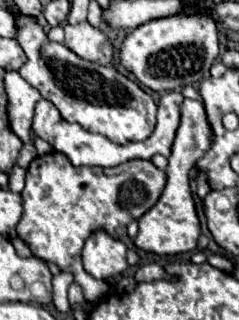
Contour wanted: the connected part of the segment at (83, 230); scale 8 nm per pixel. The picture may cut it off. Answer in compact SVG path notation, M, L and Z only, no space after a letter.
M48 153L42 157L36 157L28 171L26 171L26 187L22 191L22 205L24 205L24 215L16 227L18 237L30 247L34 257L40 257L44 261L50 261L58 265L60 271L72 271L76 275L76 283L80 283L84 291L84 299L88 303L96 303L108 293L108 283L96 283L88 273L82 271L82 261L80 261L80 251L84 247L84 241L94 229L104 227L112 237L120 239L124 237L126 225L134 219L140 219L146 211L150 211L156 201L160 199L162 191L166 187L166 171L158 169L152 161L144 159L132 159L126 161L124 165L118 167L72 167L68 159L62 153Z

